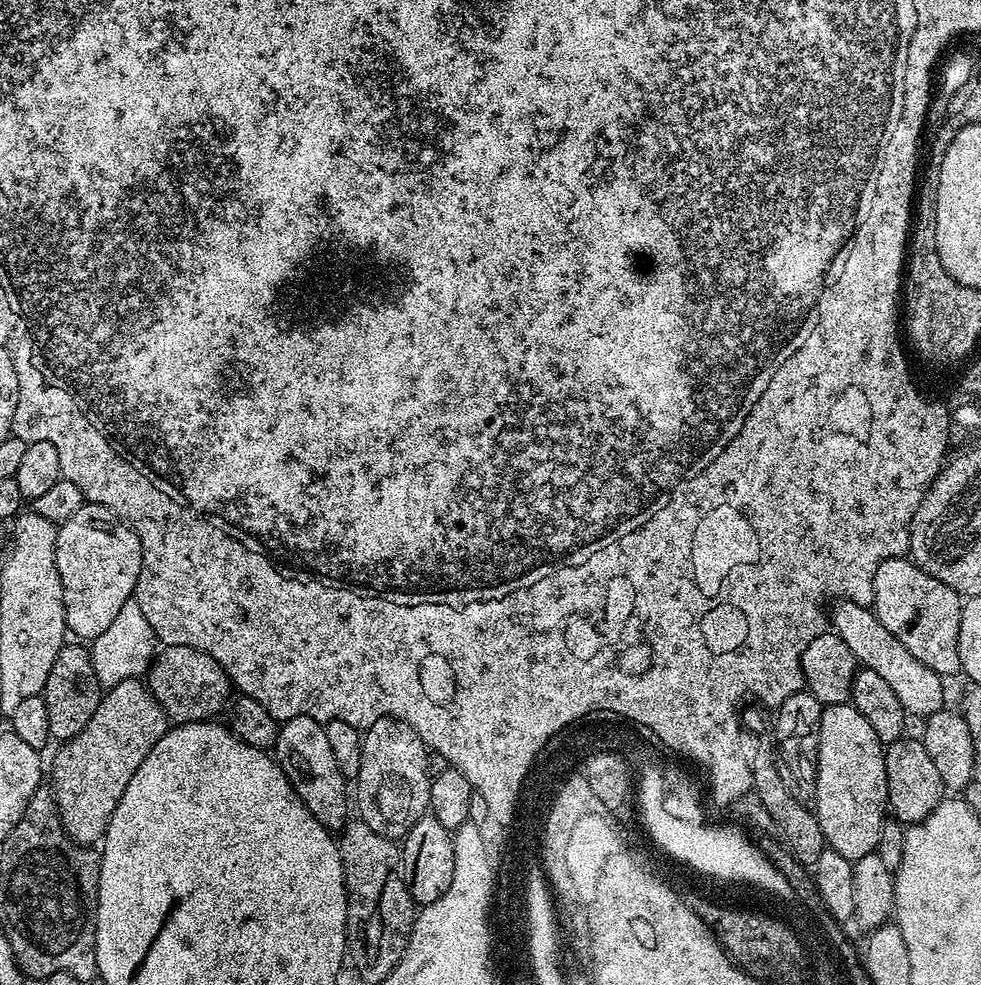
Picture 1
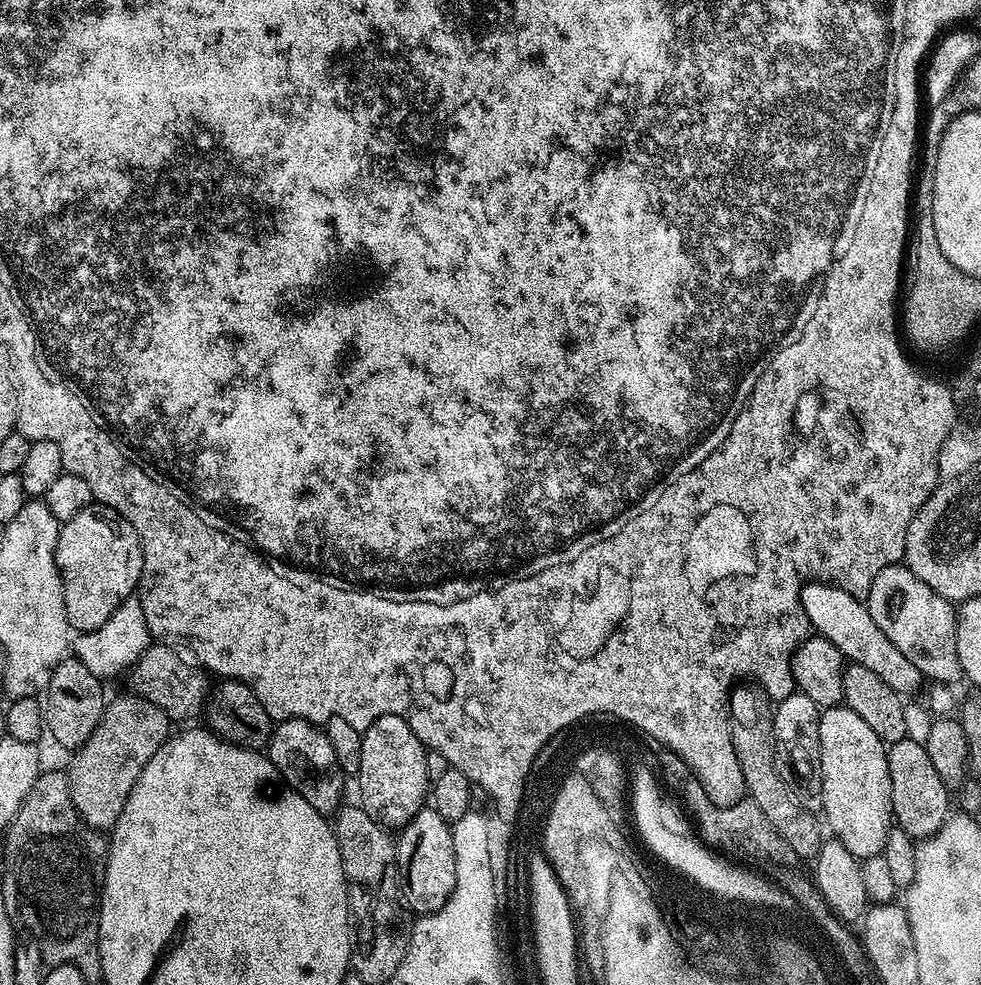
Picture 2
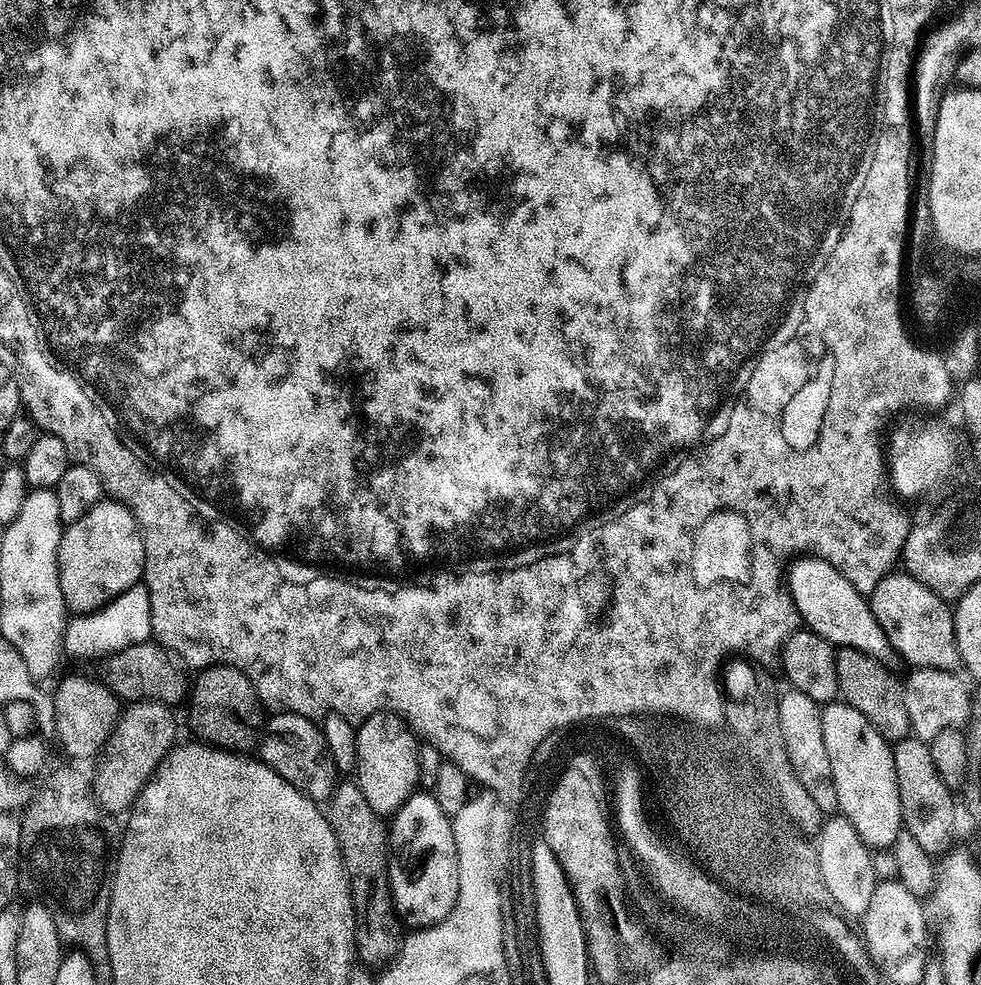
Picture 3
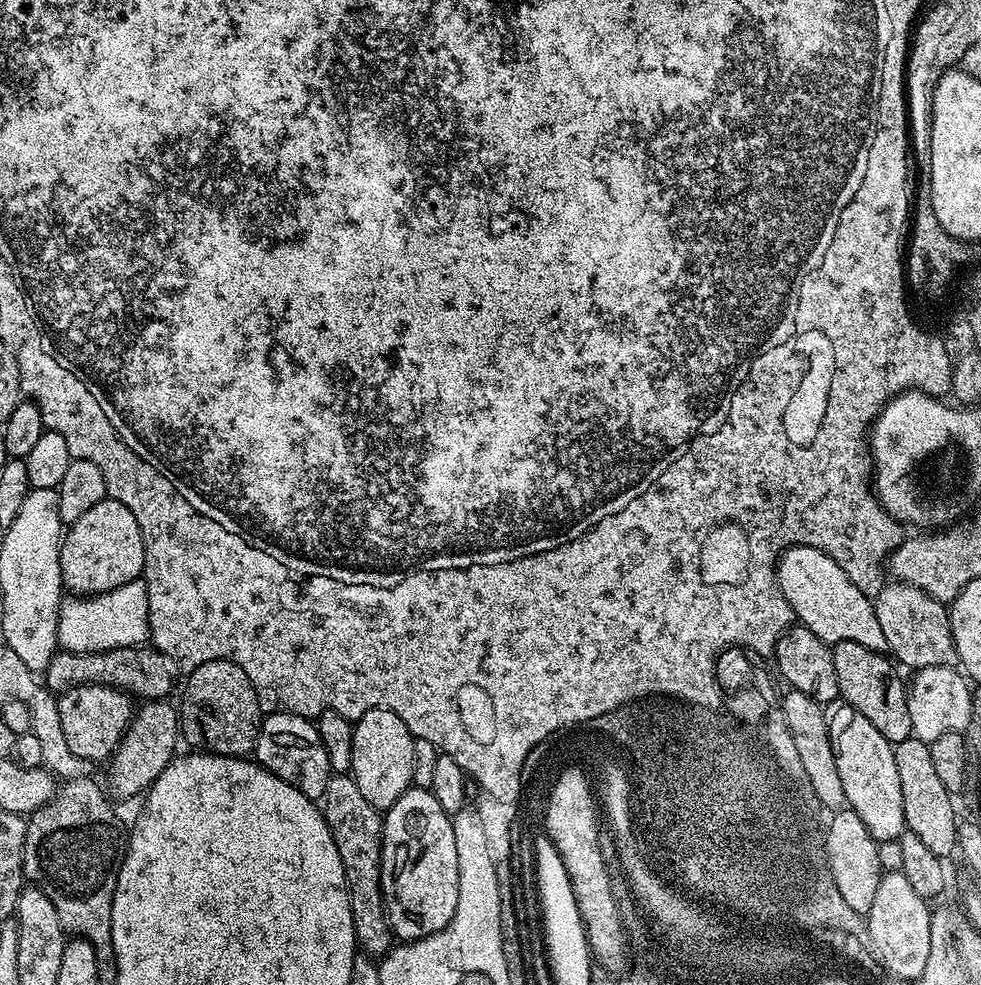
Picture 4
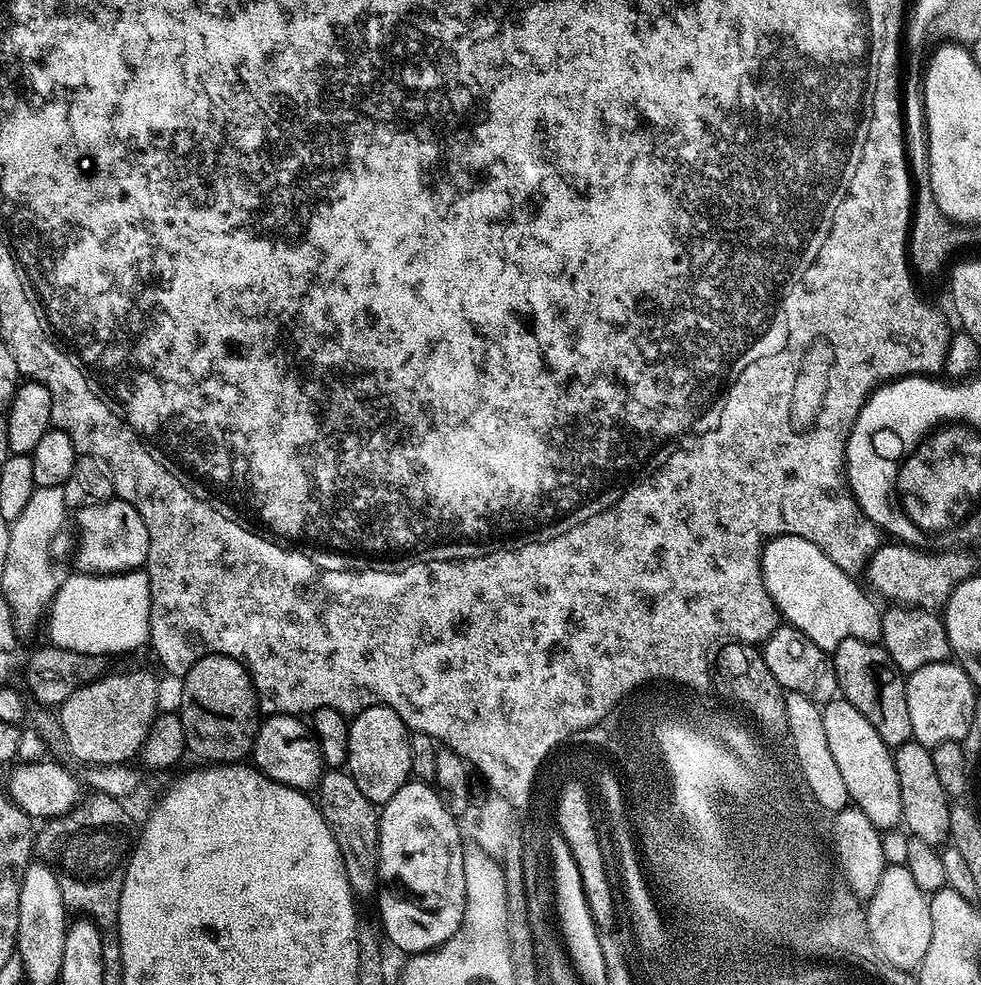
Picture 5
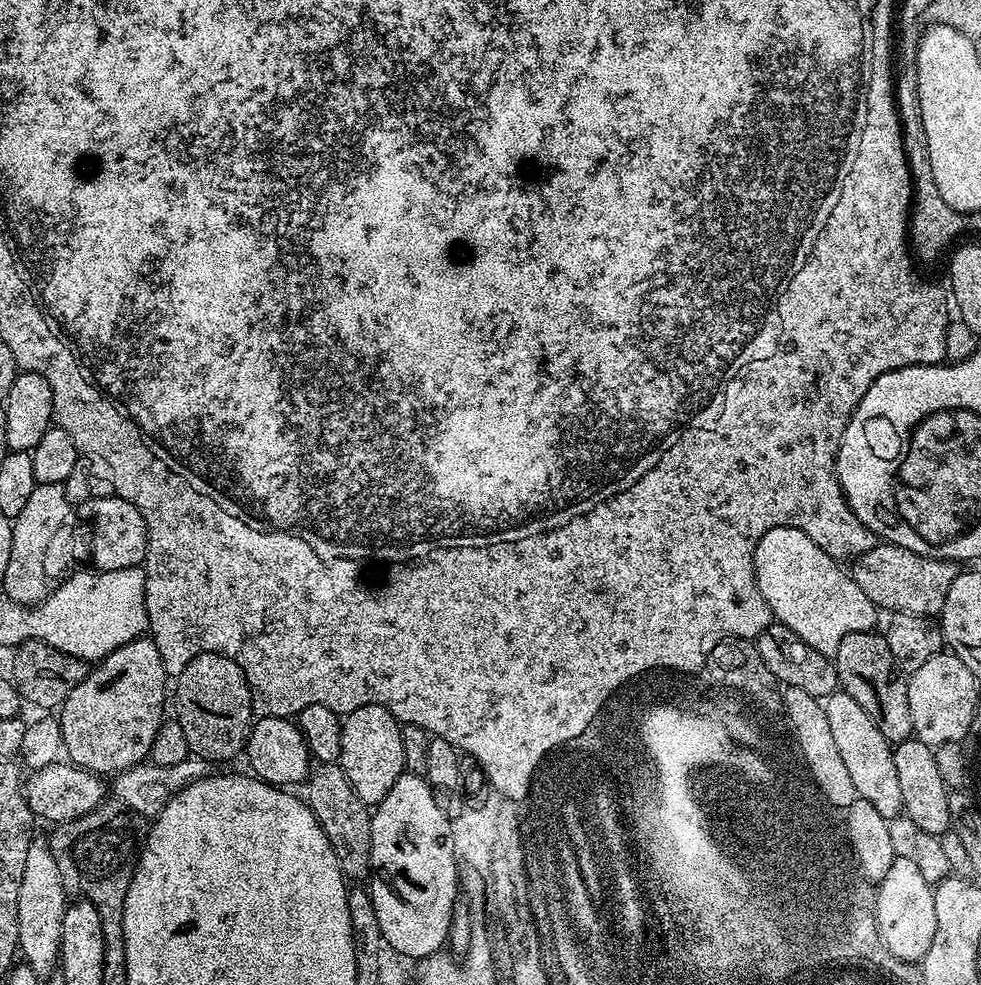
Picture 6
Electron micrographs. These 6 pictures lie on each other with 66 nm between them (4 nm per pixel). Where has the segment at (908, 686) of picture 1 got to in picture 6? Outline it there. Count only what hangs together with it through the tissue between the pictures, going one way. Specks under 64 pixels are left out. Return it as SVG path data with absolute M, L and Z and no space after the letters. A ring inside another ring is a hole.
M786 526L766 530L756 547L754 566L758 590L762 590L762 598L766 598L773 617L822 654L835 657L838 642L846 634L870 632L877 627L876 604L802 530Z

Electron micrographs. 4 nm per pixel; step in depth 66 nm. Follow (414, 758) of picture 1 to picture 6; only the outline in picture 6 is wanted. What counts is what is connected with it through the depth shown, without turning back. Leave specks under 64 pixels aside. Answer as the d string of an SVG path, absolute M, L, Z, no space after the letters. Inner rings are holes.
M364 704L358 710L347 713L343 717L342 750L340 751L340 769L350 778L350 786L354 786L354 794L362 798L362 802L375 806L390 794L390 788L406 771L404 765L404 736L402 725L390 710L381 704Z

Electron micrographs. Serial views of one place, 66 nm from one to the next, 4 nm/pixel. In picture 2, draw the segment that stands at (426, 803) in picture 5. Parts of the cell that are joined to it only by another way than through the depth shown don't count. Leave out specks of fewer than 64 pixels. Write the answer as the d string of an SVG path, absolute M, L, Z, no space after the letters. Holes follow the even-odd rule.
M425 806L399 829L395 841L396 871L402 881L402 900L407 911L422 917L442 910L450 894L454 894L456 881L454 838L449 821L443 820L435 808Z

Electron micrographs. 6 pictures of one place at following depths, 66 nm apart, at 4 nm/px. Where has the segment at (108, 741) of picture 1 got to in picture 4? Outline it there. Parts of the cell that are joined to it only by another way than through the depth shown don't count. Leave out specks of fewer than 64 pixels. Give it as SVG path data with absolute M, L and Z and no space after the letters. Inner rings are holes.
M160 698L141 703L135 709L132 719L128 721L124 735L120 737L116 751L112 753L110 763L107 765L109 766L107 787L110 792L112 787L113 797L121 796L124 800L130 799L131 796L139 797L141 793L151 788L158 774L162 774L164 767L177 755L176 739L178 742L182 736L181 723L177 709L164 703L168 702Z

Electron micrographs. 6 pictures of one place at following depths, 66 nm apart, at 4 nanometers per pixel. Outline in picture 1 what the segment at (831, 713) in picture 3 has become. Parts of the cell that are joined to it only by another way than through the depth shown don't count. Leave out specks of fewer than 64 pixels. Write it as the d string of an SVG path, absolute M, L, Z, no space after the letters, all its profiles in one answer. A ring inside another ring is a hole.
M851 703L825 707L820 723L814 811L825 839L832 840L842 858L853 862L876 850L886 819L888 787L884 749L870 722Z

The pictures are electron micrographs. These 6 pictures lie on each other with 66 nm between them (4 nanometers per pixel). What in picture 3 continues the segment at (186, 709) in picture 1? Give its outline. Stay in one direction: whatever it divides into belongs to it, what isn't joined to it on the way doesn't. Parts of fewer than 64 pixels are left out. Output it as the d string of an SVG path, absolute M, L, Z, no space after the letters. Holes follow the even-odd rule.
M155 642L135 644L126 650L116 652L103 661L102 667L104 667L103 683L108 685L108 689L121 702L158 700L161 704L176 706L176 703L183 696L185 699L190 692L190 680L180 673L181 665L173 659L167 648Z

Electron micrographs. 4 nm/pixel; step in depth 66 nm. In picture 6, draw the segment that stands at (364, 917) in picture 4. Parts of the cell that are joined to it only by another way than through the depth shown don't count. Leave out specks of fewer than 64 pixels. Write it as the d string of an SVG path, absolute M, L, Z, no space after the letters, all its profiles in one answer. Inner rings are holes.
M339 763L320 764L317 769L306 781L306 803L318 818L345 877L349 881L356 880L352 882L363 881L360 879L369 875L372 866L372 812L369 805L354 794L354 786L350 786L350 778L346 778Z

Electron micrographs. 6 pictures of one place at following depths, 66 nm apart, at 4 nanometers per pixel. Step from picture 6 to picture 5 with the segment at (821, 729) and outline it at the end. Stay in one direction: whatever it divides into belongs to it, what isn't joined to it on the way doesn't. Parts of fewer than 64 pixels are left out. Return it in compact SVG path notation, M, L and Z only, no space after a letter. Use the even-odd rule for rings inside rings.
M789 692L783 697L783 708L782 719L788 724L790 738L794 738L798 766L806 778L806 786L810 786L810 794L814 794L814 798L829 814L835 814L849 807L846 781L838 770L838 762L834 762L834 754L830 754L830 742L826 742L826 726L822 726L821 705L802 694Z

